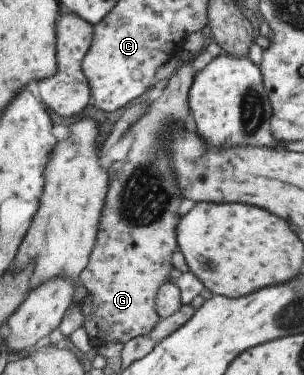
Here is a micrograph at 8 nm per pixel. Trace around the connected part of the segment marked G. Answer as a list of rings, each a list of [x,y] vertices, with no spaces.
[[[192,61],[177,68],[167,87],[157,99],[149,103],[146,112],[135,121],[129,129],[133,135],[133,142],[129,146],[125,161],[115,161],[110,171],[120,170],[119,177],[109,180],[105,209],[102,213],[101,225],[97,234],[97,241],[91,254],[89,265],[82,271],[81,284],[86,287],[87,295],[80,303],[84,316],[84,328],[88,334],[90,345],[100,348],[110,343],[130,342],[136,336],[149,335],[161,321],[157,311],[157,296],[159,290],[166,283],[170,283],[172,274],[172,254],[180,251],[177,228],[181,224],[180,204],[182,196],[178,175],[171,163],[171,130],[173,125],[184,125],[190,118],[189,92],[195,81],[196,72]]]

